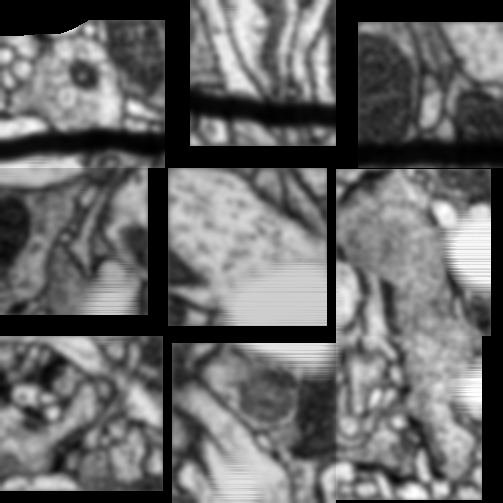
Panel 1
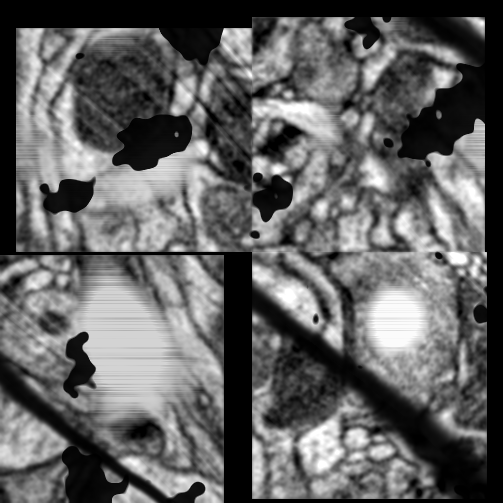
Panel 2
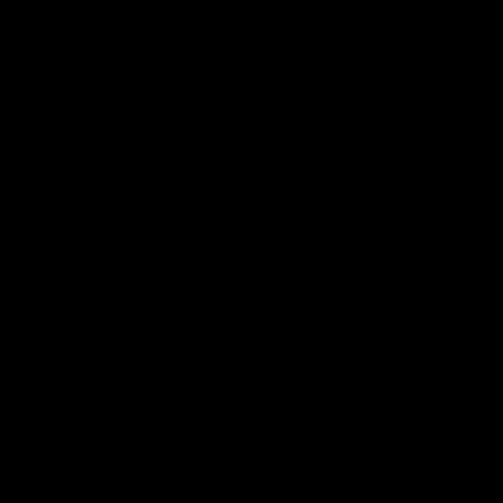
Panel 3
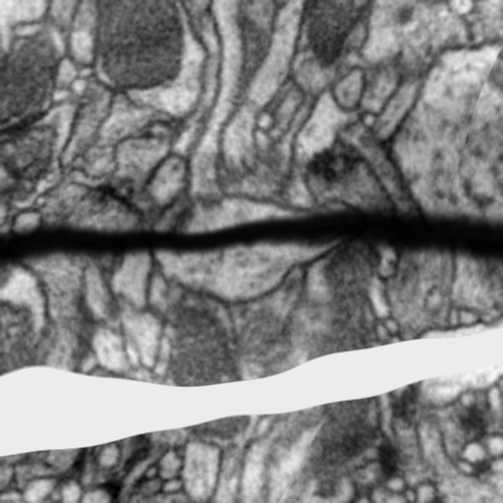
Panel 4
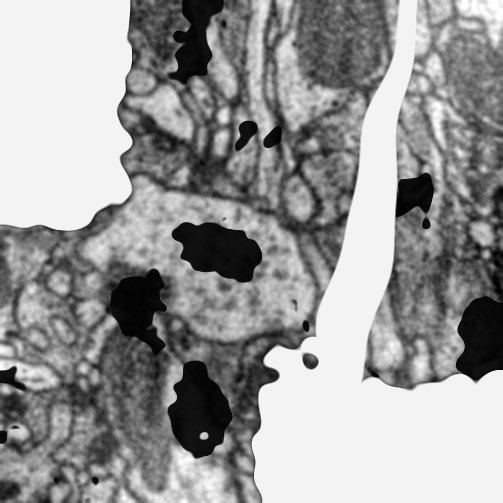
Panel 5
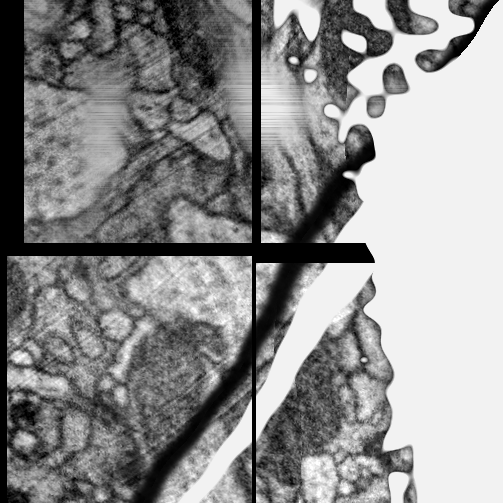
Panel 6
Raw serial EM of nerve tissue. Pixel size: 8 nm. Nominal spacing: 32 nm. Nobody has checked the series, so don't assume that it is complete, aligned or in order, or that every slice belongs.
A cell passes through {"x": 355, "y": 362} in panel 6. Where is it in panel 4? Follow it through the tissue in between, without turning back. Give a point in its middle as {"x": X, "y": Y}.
{"x": 160, "y": 295}

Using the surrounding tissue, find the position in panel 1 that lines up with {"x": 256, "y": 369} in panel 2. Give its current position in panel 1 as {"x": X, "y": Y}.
{"x": 280, "y": 398}

